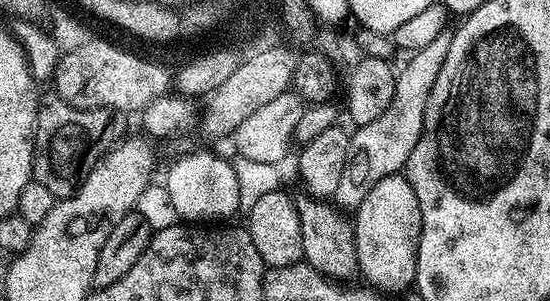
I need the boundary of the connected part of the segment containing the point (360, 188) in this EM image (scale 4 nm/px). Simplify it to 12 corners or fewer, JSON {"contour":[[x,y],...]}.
{"contour":[[453,32],[409,54],[380,119],[349,134],[332,196],[356,211],[405,170]]}

